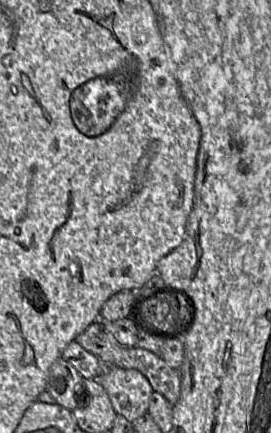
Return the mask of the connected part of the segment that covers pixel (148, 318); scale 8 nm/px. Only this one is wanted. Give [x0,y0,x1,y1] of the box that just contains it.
[140,289,193,334]

